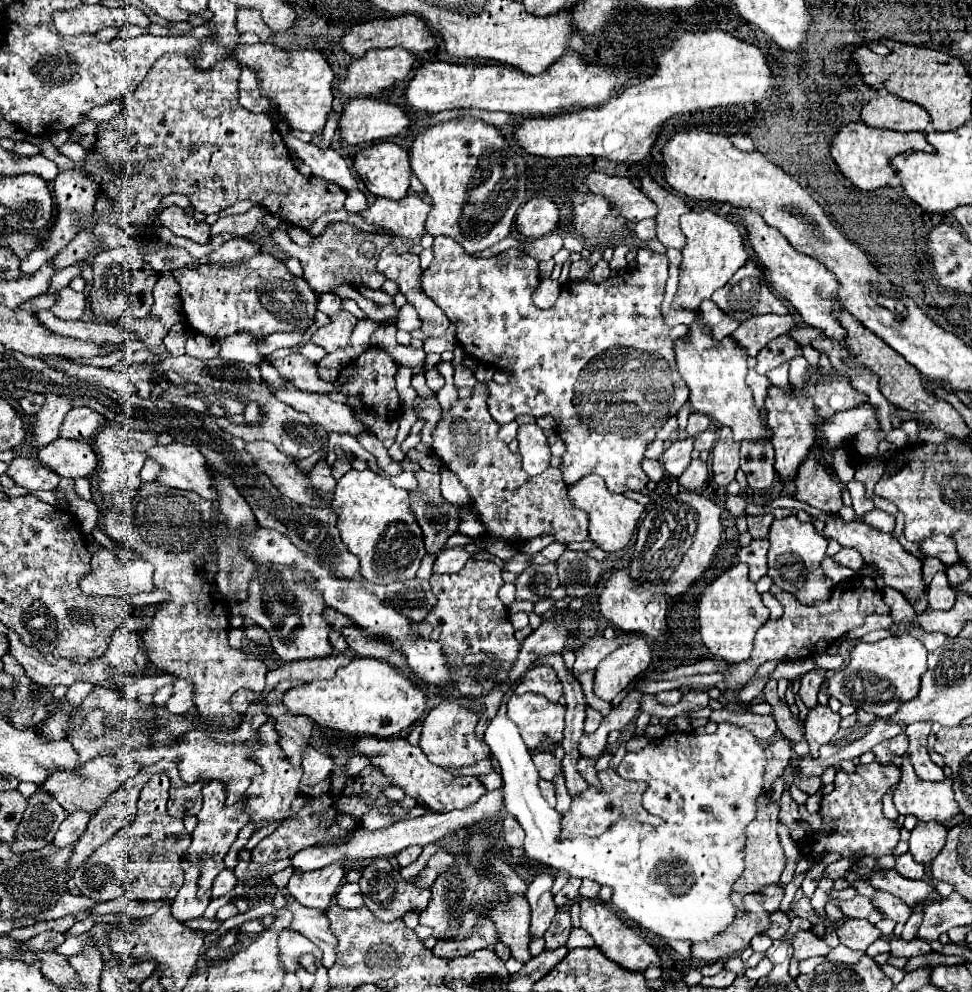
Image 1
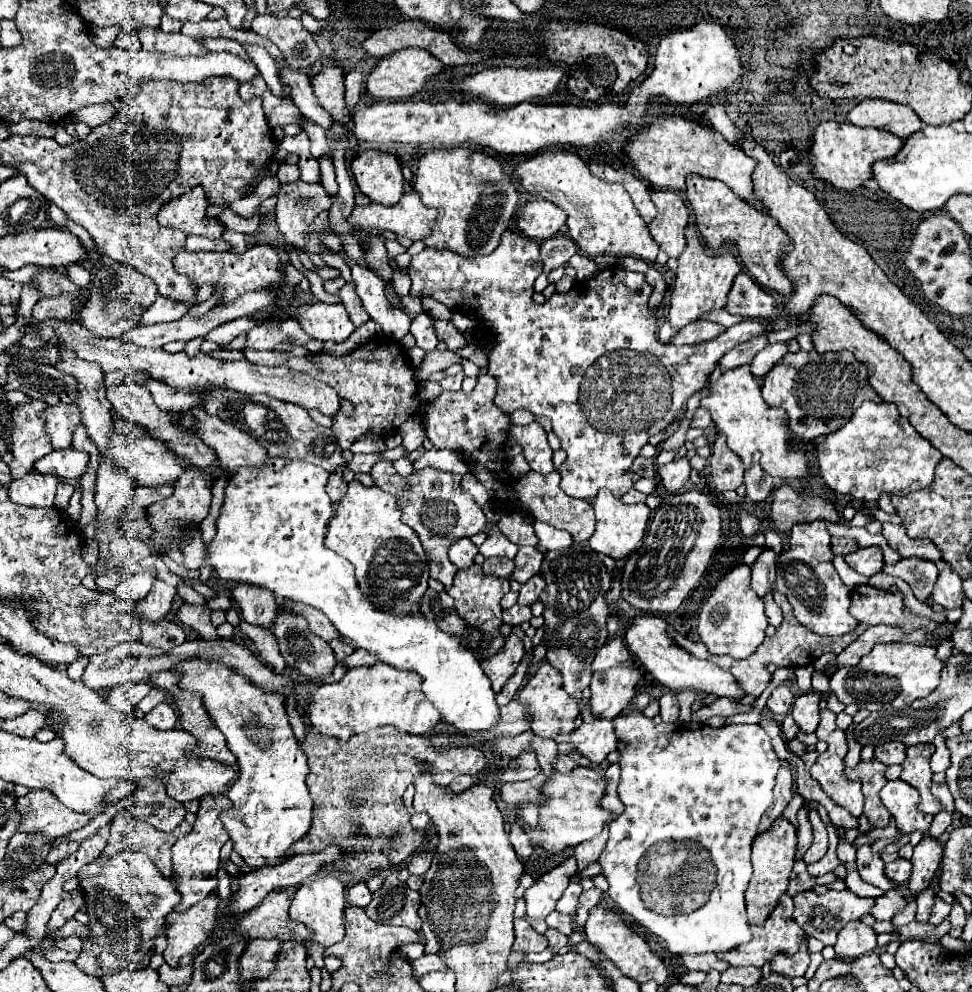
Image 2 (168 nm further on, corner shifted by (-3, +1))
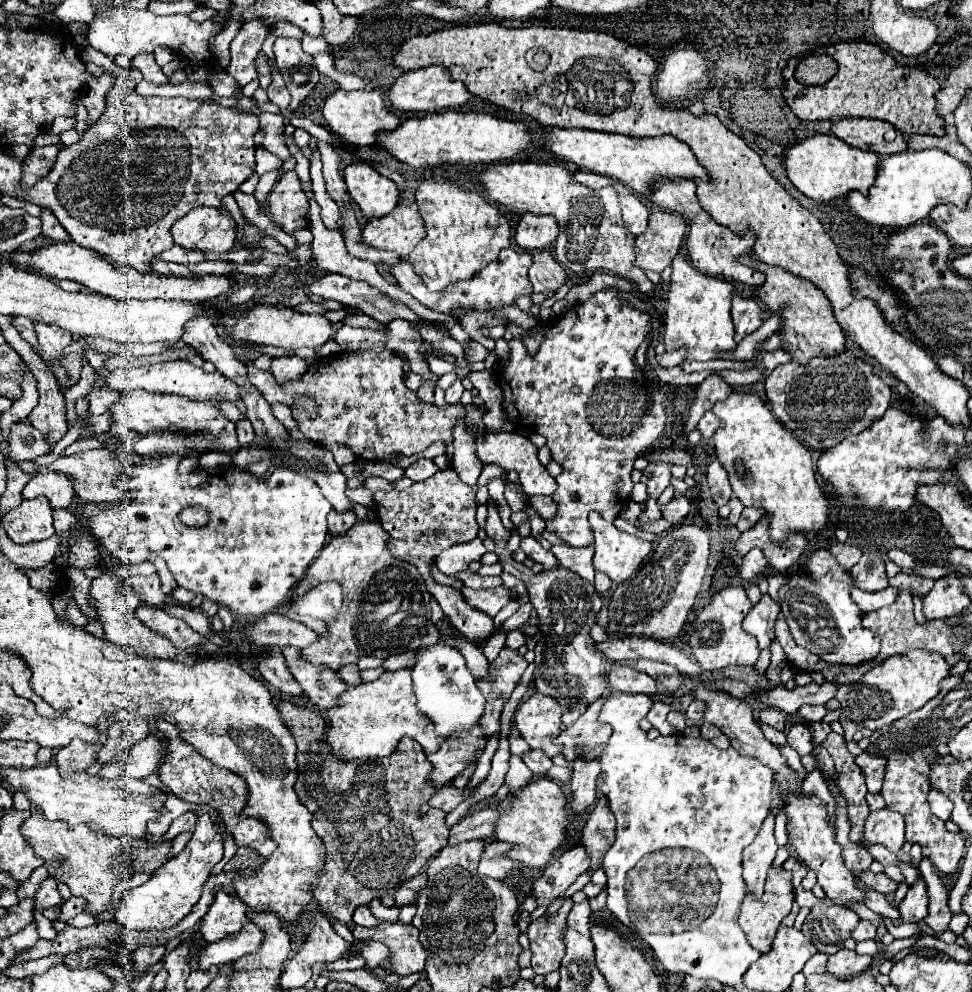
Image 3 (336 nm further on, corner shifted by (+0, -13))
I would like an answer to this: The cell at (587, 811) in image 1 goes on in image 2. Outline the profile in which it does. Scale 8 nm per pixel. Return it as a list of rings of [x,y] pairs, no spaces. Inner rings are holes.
[[[577,768],[573,774],[555,774],[551,778],[547,778],[545,786],[541,788],[541,792],[545,796],[549,796],[549,800],[545,804],[541,804],[539,830],[533,832],[527,826],[523,826],[523,828],[527,830],[527,834],[531,834],[531,840],[535,844],[539,844],[541,848],[545,848],[547,852],[557,854],[557,852],[563,852],[565,848],[575,848],[577,844],[581,844],[581,842],[585,842],[585,840],[601,834],[603,828],[605,828],[605,824],[609,822],[611,812],[601,806],[601,798],[605,796],[605,788],[607,788],[607,778],[605,778],[605,774],[603,774],[601,768]]]

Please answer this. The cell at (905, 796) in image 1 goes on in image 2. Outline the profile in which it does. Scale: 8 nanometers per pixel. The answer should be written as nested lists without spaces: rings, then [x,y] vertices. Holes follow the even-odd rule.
[[[901,778],[889,780],[881,790],[881,800],[891,812],[891,816],[897,820],[897,828],[903,834],[909,834],[913,830],[927,832],[933,820],[933,814],[923,814],[919,810],[919,794],[913,786],[903,782]]]

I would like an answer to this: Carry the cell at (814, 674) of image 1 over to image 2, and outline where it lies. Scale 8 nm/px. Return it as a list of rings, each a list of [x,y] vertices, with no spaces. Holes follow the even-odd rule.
[[[813,690],[795,698],[791,714],[801,730],[815,732],[815,728],[819,724],[819,700],[821,700],[821,694],[817,694]]]

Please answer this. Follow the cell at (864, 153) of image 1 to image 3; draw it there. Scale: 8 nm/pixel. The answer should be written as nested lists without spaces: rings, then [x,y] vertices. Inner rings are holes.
[[[818,134],[795,142],[782,154],[782,164],[790,182],[808,198],[816,202],[830,202],[844,192],[866,192],[874,184],[878,156],[874,152],[862,152],[852,148],[832,134]]]

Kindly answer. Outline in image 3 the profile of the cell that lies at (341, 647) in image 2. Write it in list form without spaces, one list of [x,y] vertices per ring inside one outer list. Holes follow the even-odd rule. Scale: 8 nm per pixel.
[[[348,664],[348,666],[344,666],[344,668],[338,672],[338,676],[340,676],[346,684],[350,684],[350,686],[358,686],[358,684],[362,684],[360,668],[358,668],[356,664]]]

